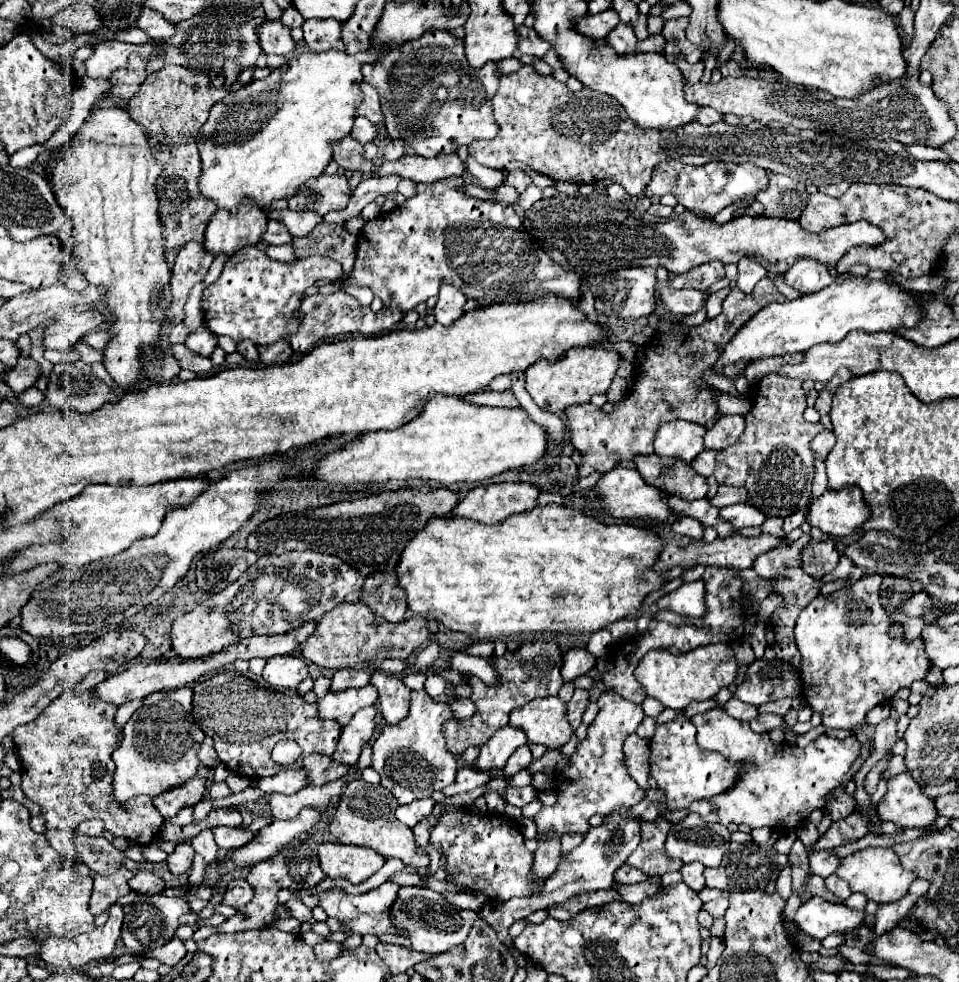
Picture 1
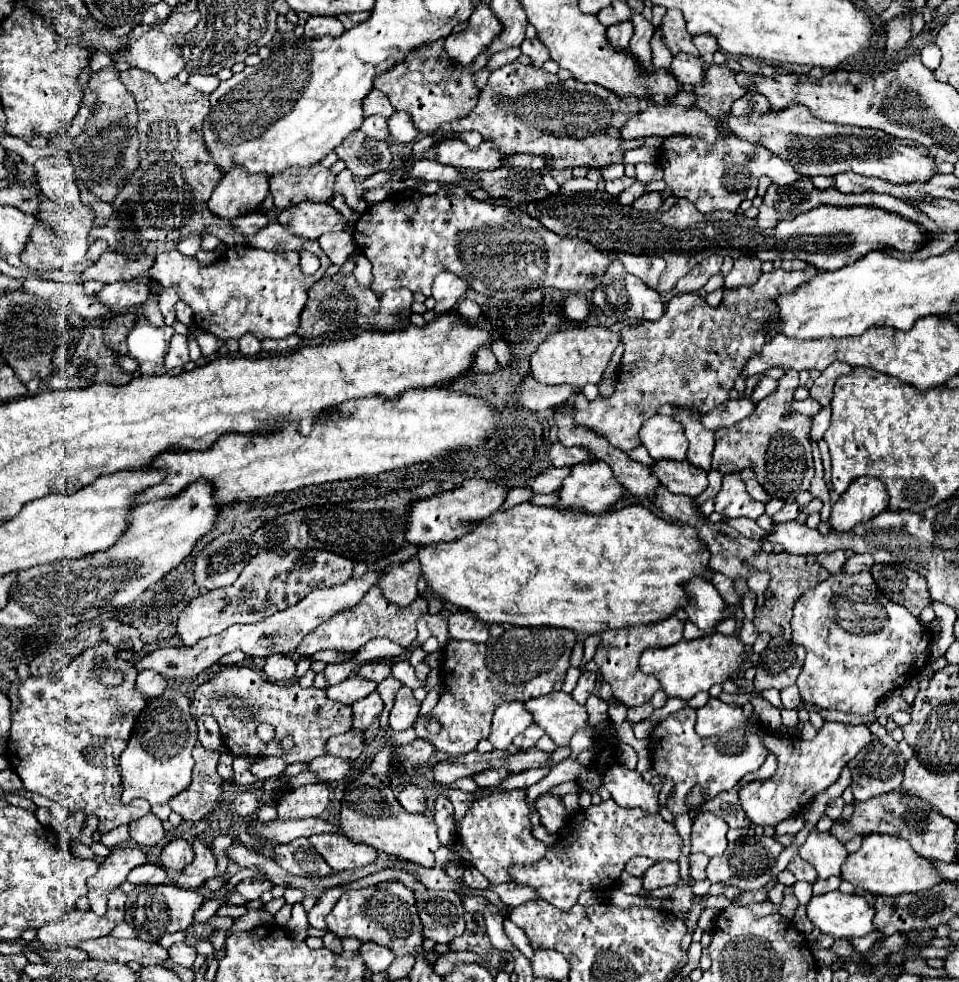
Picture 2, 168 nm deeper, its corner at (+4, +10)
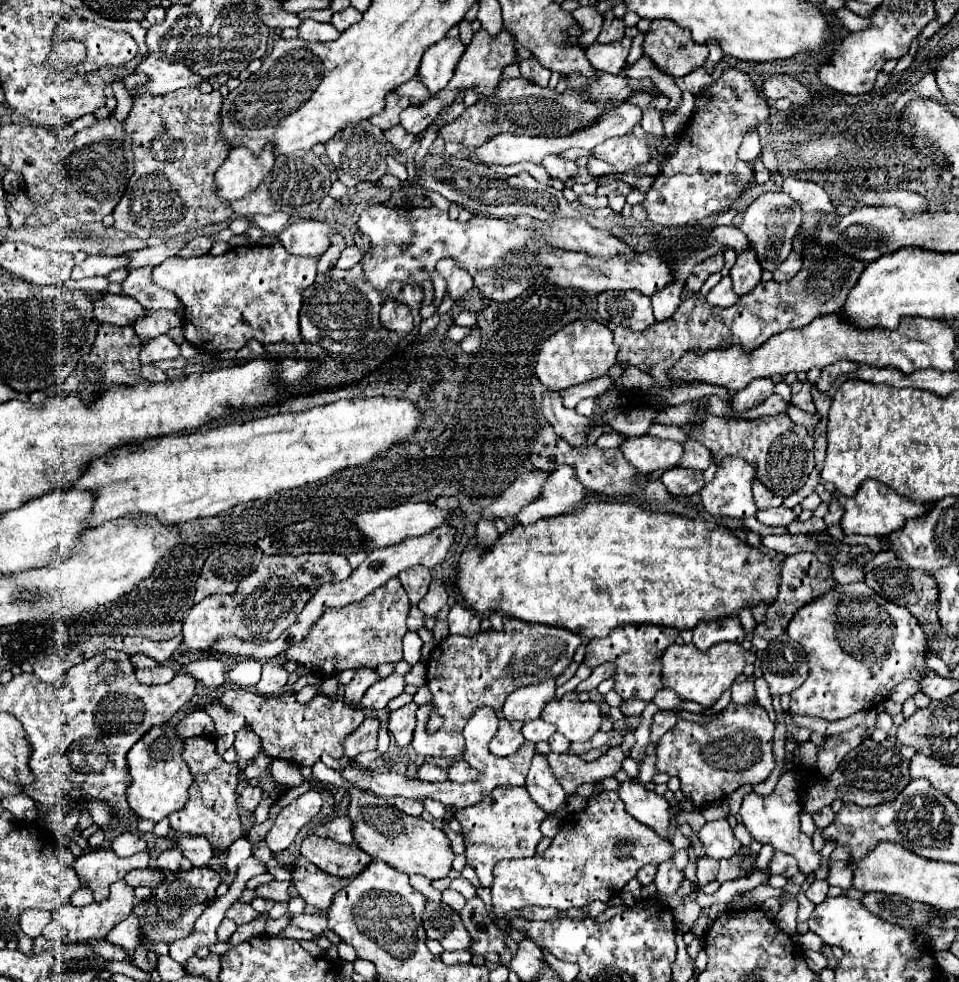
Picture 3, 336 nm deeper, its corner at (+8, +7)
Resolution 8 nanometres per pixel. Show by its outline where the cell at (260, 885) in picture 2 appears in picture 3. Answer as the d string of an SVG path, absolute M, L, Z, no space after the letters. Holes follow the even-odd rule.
M271 881L255 889L255 897L275 899L275 901L289 901L295 895L297 895L297 889L291 881Z

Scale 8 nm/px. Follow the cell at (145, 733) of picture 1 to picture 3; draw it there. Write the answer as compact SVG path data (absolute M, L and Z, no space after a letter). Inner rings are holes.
M167 721L165 725L155 725L149 729L127 753L127 765L131 775L131 785L127 789L127 803L141 819L161 821L173 811L179 811L187 803L187 789L193 781L189 765L183 761L185 743L177 737L175 725Z

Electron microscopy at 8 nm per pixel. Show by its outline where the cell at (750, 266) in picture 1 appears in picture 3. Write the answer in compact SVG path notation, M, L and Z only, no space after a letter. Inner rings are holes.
M747 249L737 257L735 265L729 271L729 277L733 281L733 291L737 295L743 295L755 289L755 285L761 281L761 265L753 249Z

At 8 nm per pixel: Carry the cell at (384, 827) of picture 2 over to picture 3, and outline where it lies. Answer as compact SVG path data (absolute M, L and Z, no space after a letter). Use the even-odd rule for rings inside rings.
M357 787L349 791L347 817L353 825L355 843L373 859L383 859L387 865L407 875L421 873L431 881L449 875L453 861L451 843L441 829L433 827L431 821L425 821L421 817L409 817L401 813L395 805L391 805L391 799L361 791Z

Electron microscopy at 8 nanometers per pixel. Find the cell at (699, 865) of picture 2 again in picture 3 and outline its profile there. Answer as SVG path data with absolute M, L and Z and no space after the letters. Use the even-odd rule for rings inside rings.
M701 857L697 861L697 881L699 885L707 885L711 881L715 881L715 875L719 871L719 863L711 857Z

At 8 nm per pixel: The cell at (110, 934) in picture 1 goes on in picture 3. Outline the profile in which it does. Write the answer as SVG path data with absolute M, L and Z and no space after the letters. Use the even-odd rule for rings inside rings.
M117 881L111 885L109 899L103 903L91 903L85 907L77 907L69 903L53 911L49 925L43 929L43 937L47 941L63 941L63 943L83 943L87 939L103 939L117 923L121 923L131 915L135 901L137 899L133 895L133 887L129 887L125 881Z

